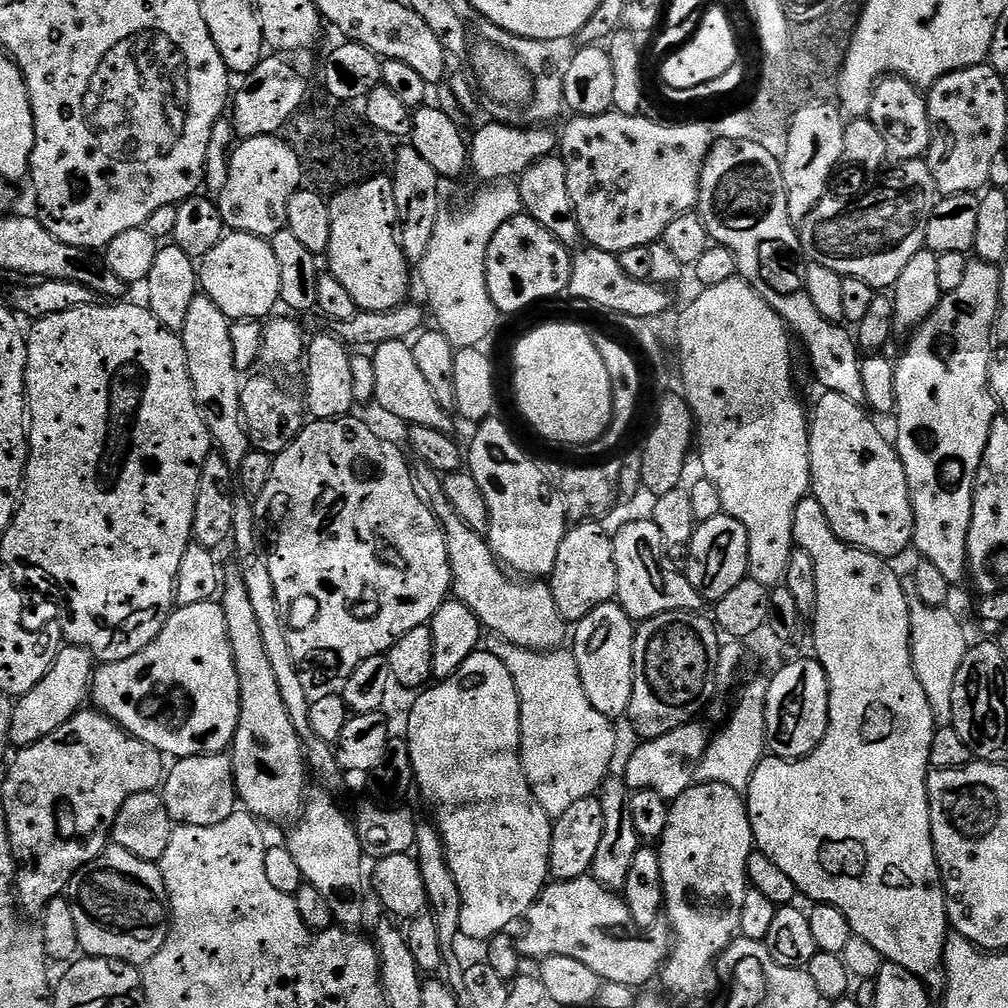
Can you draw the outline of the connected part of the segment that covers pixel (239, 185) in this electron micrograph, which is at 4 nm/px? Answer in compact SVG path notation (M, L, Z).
M279 135L240 140L229 155L226 186L218 194L225 229L265 238L278 234L288 222L286 206L290 206L290 198L300 191L305 180L298 154Z

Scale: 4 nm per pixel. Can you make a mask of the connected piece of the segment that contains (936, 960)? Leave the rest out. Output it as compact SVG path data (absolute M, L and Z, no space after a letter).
M809 494L802 502L798 502L798 510L794 514L792 538L799 551L810 554L814 558L814 575L818 578L818 602L812 624L812 640L816 643L815 659L819 660L828 676L828 729L822 742L810 755L801 760L781 760L778 756L769 755L760 761L754 770L752 780L746 789L748 817L752 827L752 839L755 847L775 862L788 877L794 881L797 893L801 897L809 896L812 902L829 904L837 907L849 919L853 933L862 937L889 964L897 964L910 974L914 974L933 993L943 993L946 977L942 971L944 966L944 947L950 935L948 911L946 910L946 894L944 883L940 877L940 867L934 854L932 827L930 826L930 806L928 805L928 774L930 771L930 742L934 742L937 726L934 714L930 714L930 702L926 702L926 693L922 690L922 682L918 682L918 674L914 674L912 665L912 627L910 626L909 593L904 593L896 572L887 559L863 552L853 544L840 540L838 534L830 526L826 518L826 510L822 510L822 502Z

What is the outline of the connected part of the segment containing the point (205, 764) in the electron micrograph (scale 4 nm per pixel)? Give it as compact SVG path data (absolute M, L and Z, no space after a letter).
M227 753L181 757L173 764L165 775L160 793L174 824L212 826L233 815L238 806L238 797L232 760Z

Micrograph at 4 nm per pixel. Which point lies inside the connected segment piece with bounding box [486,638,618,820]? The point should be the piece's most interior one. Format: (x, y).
(567, 747)

